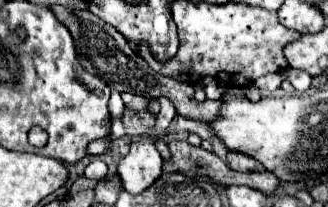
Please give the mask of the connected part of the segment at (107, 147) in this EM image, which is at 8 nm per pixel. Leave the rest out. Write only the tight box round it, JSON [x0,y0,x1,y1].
[88,138,112,156]

